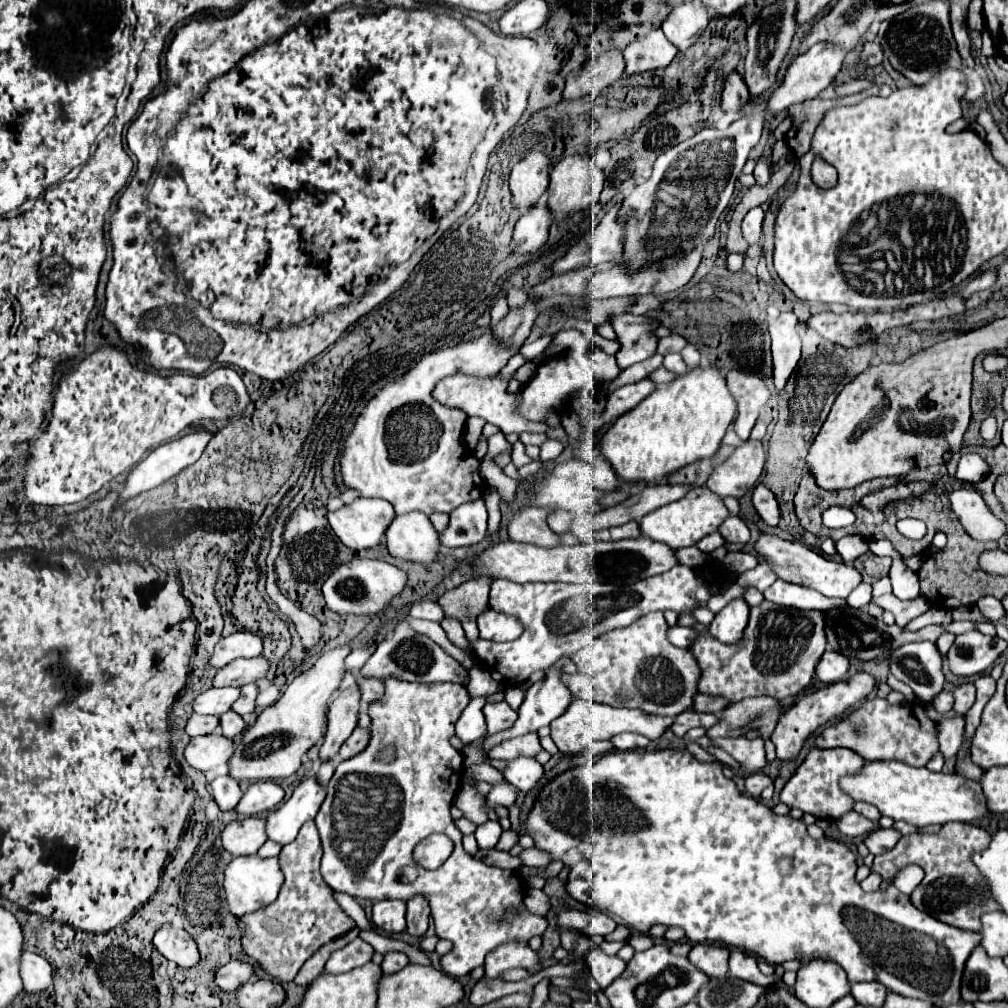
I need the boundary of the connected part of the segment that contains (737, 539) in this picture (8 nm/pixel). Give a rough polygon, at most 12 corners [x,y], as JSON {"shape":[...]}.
{"shape":[[729,515],[717,529],[727,543],[749,543],[743,519]]}

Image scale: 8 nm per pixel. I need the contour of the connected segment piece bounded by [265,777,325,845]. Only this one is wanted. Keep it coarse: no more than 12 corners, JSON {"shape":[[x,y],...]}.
{"shape":[[303,779],[291,799],[267,815],[267,837],[295,841],[317,815],[325,789]]}

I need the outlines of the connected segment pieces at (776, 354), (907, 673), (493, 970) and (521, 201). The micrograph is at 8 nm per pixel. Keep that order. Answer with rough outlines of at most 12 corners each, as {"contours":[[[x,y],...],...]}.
{"contours":[[[797,317],[769,323],[773,383],[781,391],[801,357]],[[931,641],[893,649],[889,673],[923,703],[945,685]],[[501,945],[487,955],[485,979],[509,969],[539,969],[529,945]],[[529,151],[509,175],[513,203],[527,209],[549,187],[551,159]]]}

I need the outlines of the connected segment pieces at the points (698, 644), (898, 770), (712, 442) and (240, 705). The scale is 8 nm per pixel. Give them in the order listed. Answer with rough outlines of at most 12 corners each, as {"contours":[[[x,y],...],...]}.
{"contours":[[[751,607],[743,637],[703,623],[699,693],[785,699],[825,653],[821,611]],[[867,761],[839,787],[917,827],[989,813],[977,781]],[[715,363],[659,385],[603,435],[621,481],[711,457],[737,401]],[[247,683],[241,687],[233,711],[245,723],[255,719],[257,685]]]}

